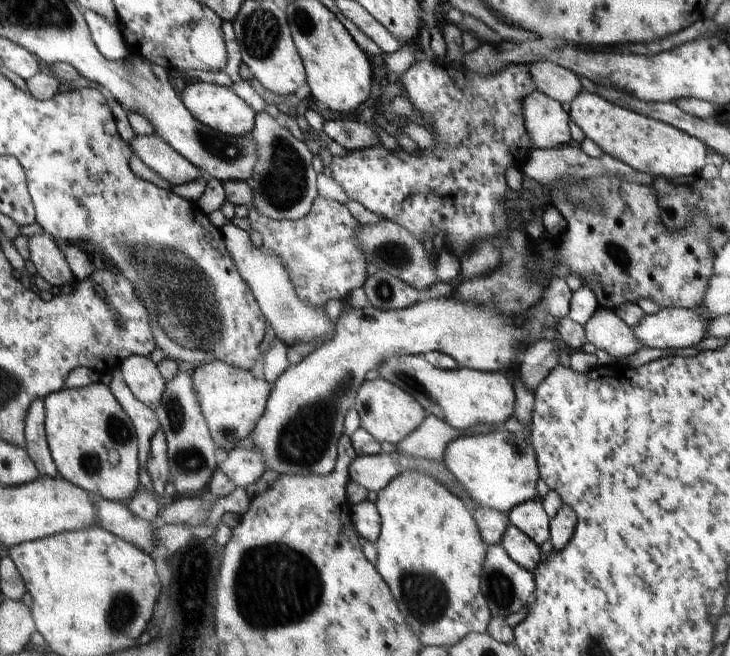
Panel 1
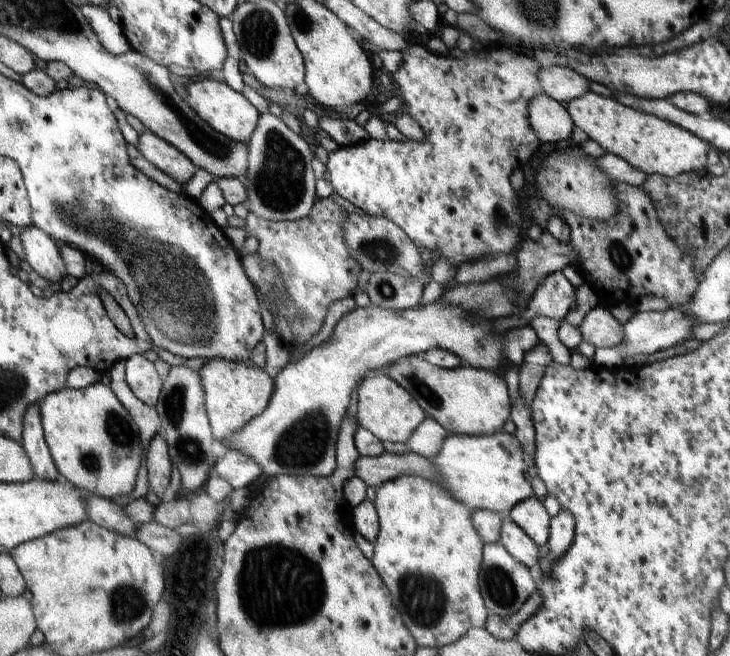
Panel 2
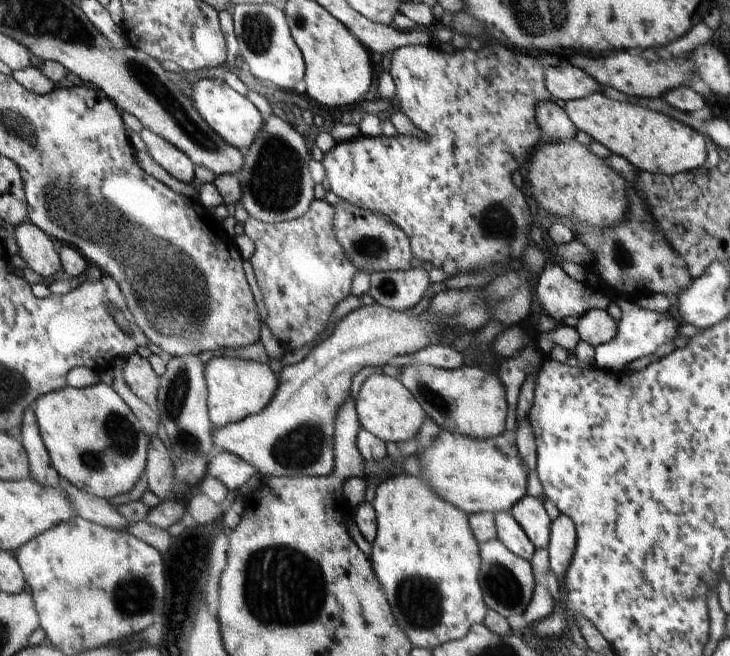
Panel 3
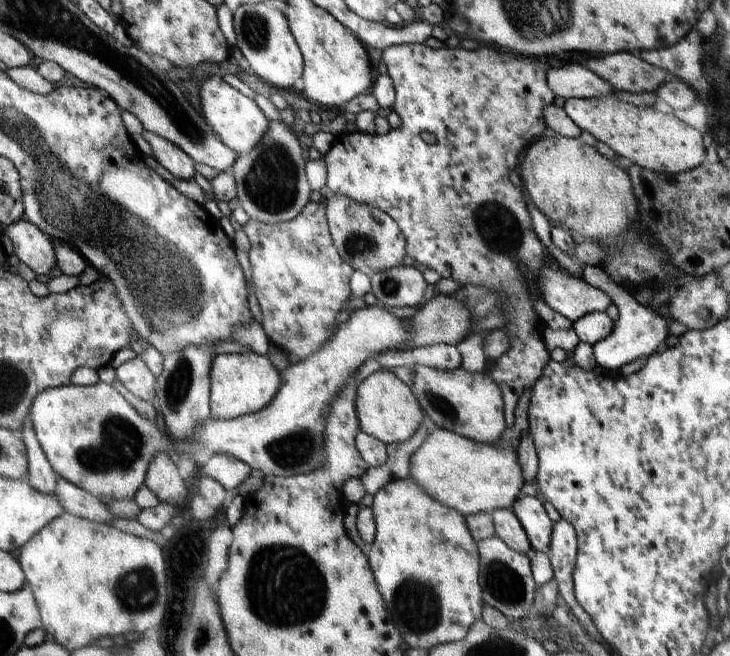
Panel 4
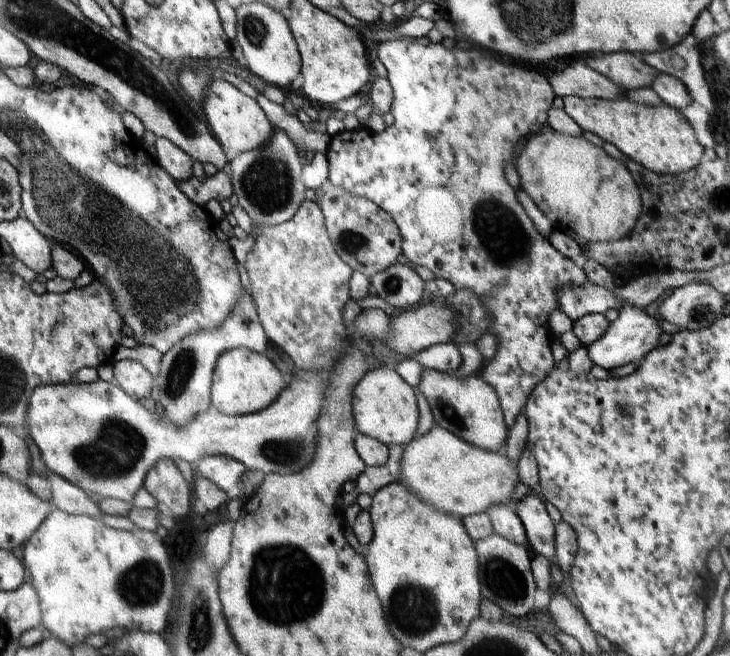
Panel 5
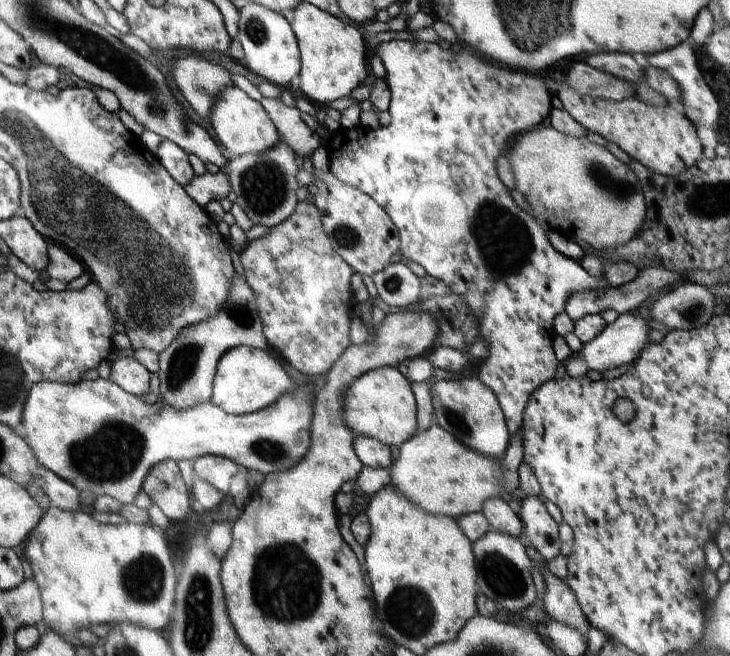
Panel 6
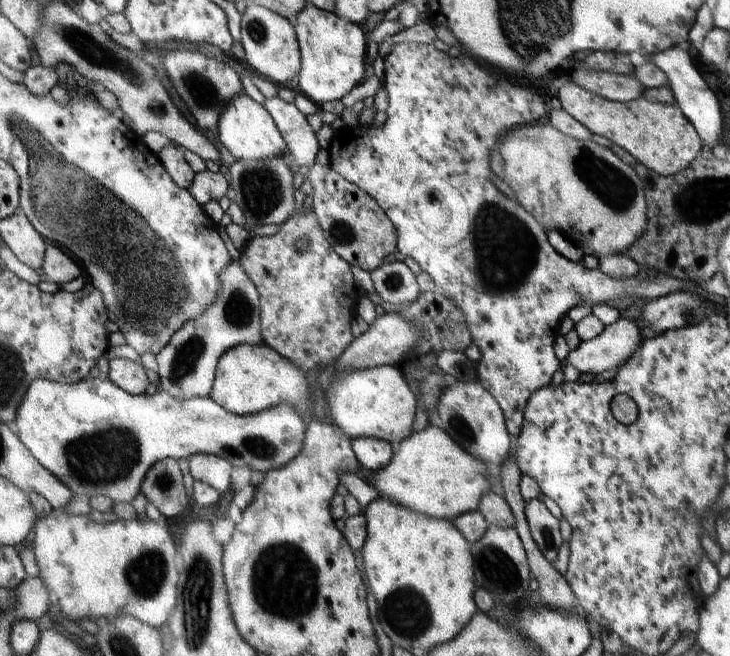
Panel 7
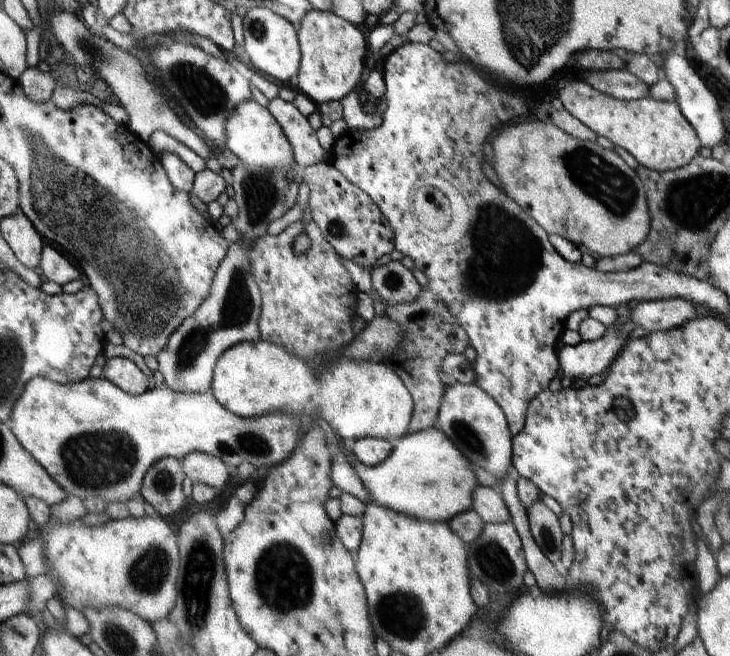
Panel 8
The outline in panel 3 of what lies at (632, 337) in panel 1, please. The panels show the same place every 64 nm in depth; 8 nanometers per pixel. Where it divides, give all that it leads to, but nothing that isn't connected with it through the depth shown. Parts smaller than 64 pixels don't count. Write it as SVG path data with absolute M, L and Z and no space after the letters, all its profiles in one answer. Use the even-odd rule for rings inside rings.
M600 309L588 310L579 318L575 330L580 340L587 342L594 349L604 342L610 342L618 332L617 324L607 310Z

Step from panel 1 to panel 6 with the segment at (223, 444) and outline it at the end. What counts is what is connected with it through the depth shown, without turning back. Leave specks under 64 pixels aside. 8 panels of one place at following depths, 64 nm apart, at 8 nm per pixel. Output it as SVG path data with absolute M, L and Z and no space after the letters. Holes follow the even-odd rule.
M242 345L230 349L220 357L210 401L228 414L247 415L274 404L281 394L292 392L294 388L296 385L290 376L278 360L270 356L268 350Z

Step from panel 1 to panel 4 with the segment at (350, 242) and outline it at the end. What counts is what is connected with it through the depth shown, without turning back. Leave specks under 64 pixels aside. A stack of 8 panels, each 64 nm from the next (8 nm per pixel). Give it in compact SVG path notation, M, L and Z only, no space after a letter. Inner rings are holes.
M308 202L302 212L292 221L278 224L262 224L250 219L243 227L250 239L251 248L248 252L252 271L252 282L260 310L262 313L261 326L269 340L286 354L295 354L299 362L314 356L338 330L336 316L342 306L351 299L348 286L352 274L355 272L350 264L346 264L328 230L326 208L324 203Z

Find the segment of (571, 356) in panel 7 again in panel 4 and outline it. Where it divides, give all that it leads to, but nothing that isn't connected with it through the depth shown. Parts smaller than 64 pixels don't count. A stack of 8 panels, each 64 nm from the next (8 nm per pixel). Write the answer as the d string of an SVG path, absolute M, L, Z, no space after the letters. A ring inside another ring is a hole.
M584 264L581 265L581 269L582 279L593 288L606 292L620 312L620 318L614 323L610 336L606 336L604 340L592 346L596 365L601 367L605 373L615 374L622 366L638 360L641 356L648 357L657 352L659 344L665 342L670 334L665 316L659 316L651 307L638 304L630 292L608 277L604 268Z

